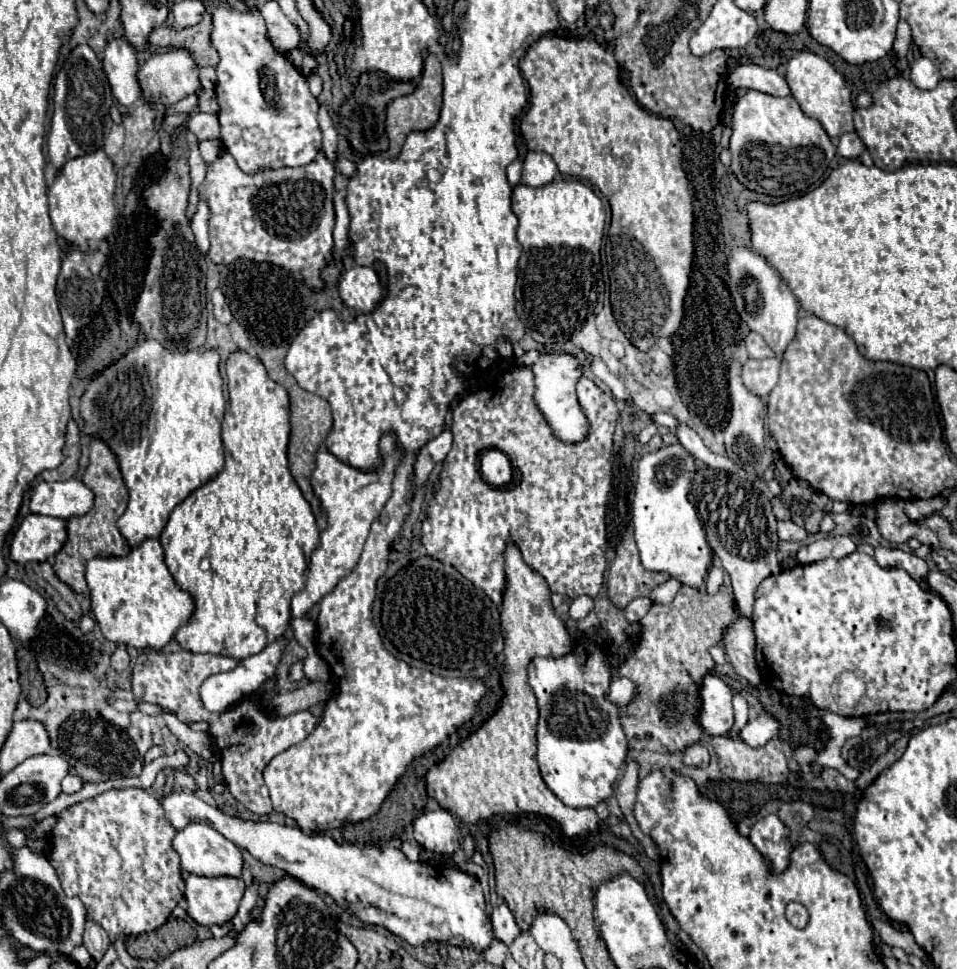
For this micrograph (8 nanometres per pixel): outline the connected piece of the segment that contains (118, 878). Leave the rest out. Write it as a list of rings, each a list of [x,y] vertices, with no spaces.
[[[111,789],[93,799],[75,803],[57,815],[55,825],[47,833],[47,859],[57,869],[61,887],[69,897],[79,897],[87,909],[87,919],[101,925],[111,939],[121,935],[141,935],[159,929],[183,897],[183,877],[179,855],[173,851],[171,839],[175,829],[165,819],[161,803],[145,789]]]

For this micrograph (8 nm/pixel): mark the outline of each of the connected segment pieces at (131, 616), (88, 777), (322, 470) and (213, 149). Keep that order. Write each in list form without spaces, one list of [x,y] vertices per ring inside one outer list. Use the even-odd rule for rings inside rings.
[[[145,539],[123,557],[93,557],[85,563],[91,611],[105,639],[125,643],[135,649],[165,647],[177,627],[185,625],[193,613],[193,599],[181,591],[165,561],[157,539]]]
[[[75,711],[61,727],[59,727],[59,753],[69,761],[69,773],[79,775],[83,781],[107,781],[113,777],[133,777],[141,773],[141,757],[139,751],[135,749],[133,739],[123,731],[121,727],[113,725],[111,721],[103,719],[101,715],[87,715],[81,711]]]
[[[393,431],[383,433],[379,441],[379,451],[383,451],[383,465],[371,469],[373,471],[371,473],[339,461],[327,449],[319,449],[315,469],[311,475],[311,485],[315,495],[321,499],[321,505],[327,511],[327,529],[319,535],[319,545],[310,557],[305,589],[293,595],[291,617],[305,615],[315,603],[319,603],[327,593],[335,589],[341,577],[351,573],[351,569],[357,565],[369,535],[369,527],[379,517],[383,505],[391,497],[391,483],[395,469],[405,457],[405,451],[397,445],[397,435]]]
[[[203,141],[203,143],[199,145],[199,149],[201,149],[201,155],[203,155],[205,163],[215,161],[215,159],[223,153],[223,145],[221,145],[221,141]]]

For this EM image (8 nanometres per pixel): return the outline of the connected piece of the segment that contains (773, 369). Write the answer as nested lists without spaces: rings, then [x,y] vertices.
[[[747,359],[743,365],[743,383],[759,397],[767,397],[779,381],[779,359]]]

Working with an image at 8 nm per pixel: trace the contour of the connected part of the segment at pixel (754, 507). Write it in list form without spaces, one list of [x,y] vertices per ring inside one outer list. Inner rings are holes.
[[[709,467],[697,469],[691,493],[695,495],[699,517],[707,531],[707,541],[731,577],[737,611],[743,617],[751,617],[755,589],[765,577],[777,575],[781,571],[777,561],[777,521],[771,511],[771,503],[753,487],[751,481]]]

